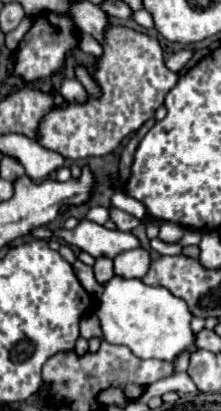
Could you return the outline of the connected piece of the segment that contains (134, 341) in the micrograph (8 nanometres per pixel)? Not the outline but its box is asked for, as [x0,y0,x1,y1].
[96,275,194,359]

